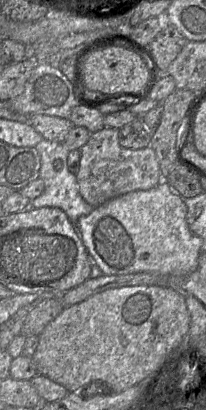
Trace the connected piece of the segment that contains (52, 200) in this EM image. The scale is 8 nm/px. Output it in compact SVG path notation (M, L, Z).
M43 138L36 146L41 157L40 177L44 181L44 191L31 201L31 207L57 207L62 209L71 222L76 225L79 218L90 214L94 207L90 205L81 195L76 174L72 173L67 165L70 152L62 142L55 142Z

